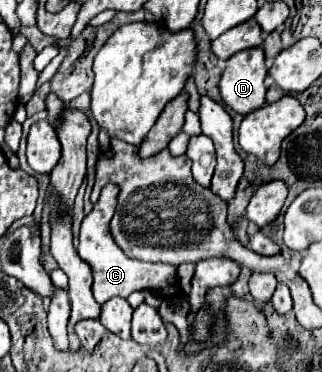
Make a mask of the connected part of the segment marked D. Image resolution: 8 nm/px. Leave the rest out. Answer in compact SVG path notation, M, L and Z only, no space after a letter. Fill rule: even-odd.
M248 48L234 54L228 58L220 80L222 100L242 116L262 108L266 104L266 74L262 48Z

